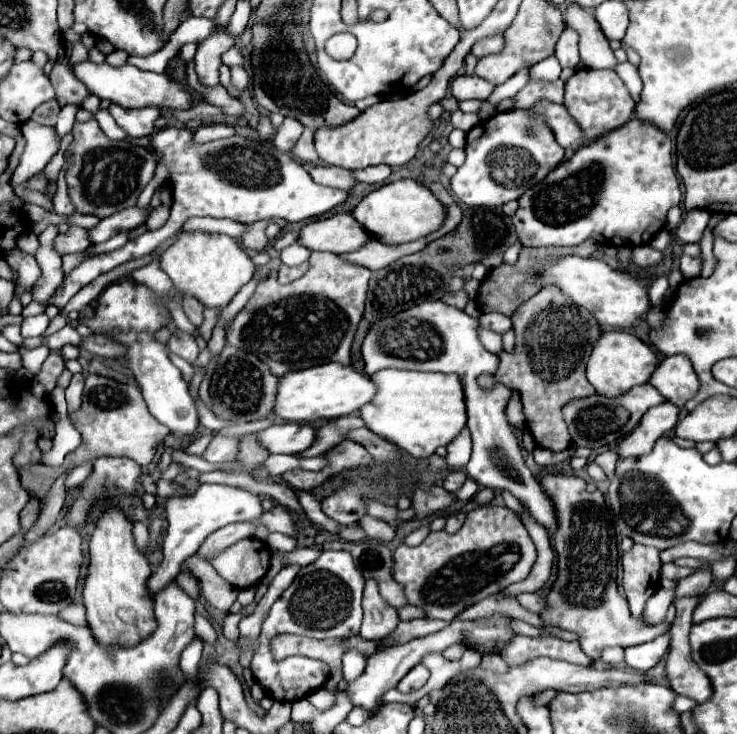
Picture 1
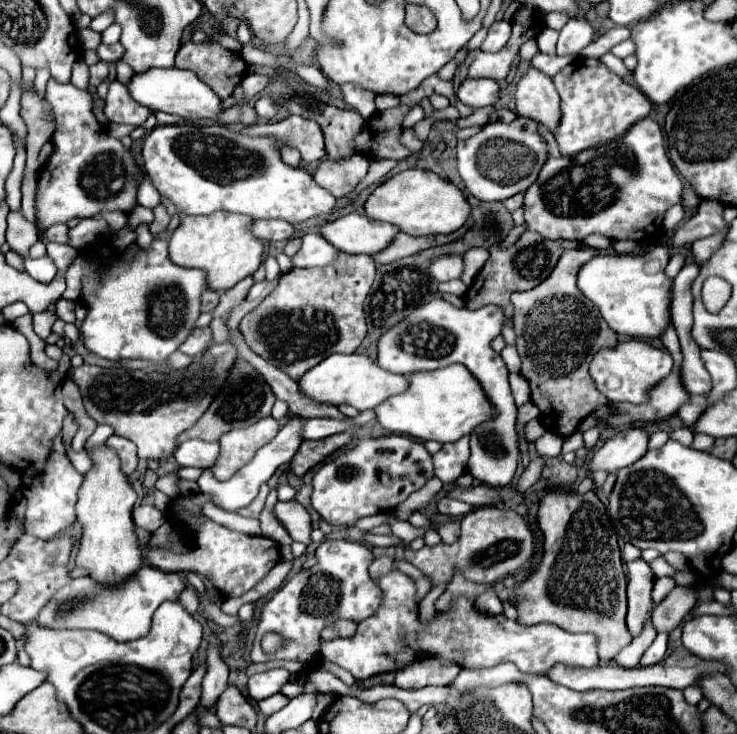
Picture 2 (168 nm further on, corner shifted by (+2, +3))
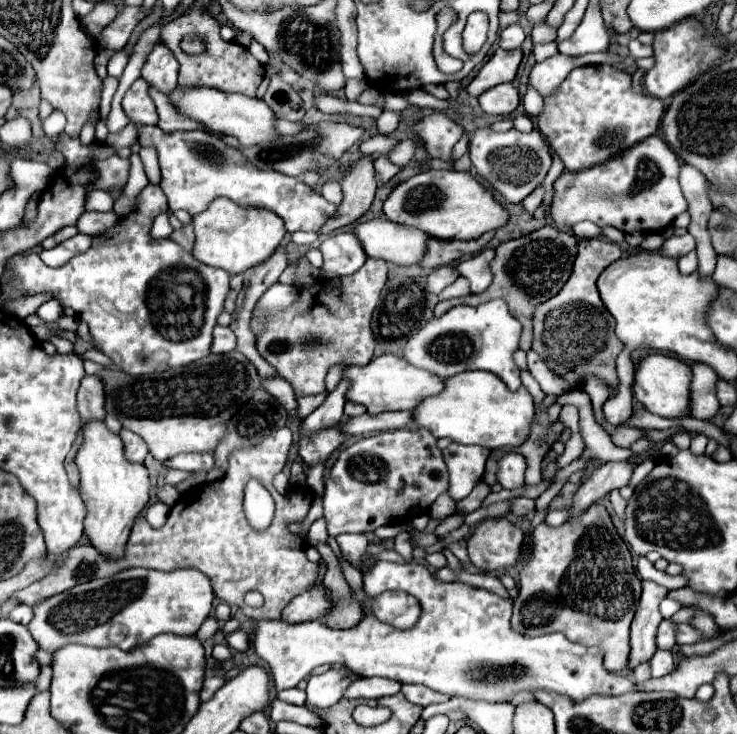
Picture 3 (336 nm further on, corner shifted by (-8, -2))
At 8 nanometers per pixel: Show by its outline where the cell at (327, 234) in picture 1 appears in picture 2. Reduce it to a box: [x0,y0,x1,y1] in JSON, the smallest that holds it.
[318,214,398,254]

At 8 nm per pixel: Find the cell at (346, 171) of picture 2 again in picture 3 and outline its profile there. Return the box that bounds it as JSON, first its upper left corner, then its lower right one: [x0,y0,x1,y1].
[318,181,344,205]

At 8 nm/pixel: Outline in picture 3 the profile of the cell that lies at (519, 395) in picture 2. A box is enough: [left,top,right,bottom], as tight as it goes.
[416,371,534,449]

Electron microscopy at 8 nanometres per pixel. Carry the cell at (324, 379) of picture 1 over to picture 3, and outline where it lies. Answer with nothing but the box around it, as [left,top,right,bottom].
[344,353,444,415]

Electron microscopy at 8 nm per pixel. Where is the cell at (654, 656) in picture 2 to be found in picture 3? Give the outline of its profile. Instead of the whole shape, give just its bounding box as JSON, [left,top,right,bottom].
[648,649,676,677]

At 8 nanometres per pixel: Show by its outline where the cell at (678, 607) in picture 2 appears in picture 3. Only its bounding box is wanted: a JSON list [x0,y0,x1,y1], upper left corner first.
[656,619,676,649]

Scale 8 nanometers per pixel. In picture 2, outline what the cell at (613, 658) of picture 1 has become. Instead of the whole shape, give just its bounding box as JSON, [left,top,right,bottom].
[614,618,656,668]

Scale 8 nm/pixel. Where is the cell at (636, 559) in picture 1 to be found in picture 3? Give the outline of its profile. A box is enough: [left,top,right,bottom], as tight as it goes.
[628,581,668,671]

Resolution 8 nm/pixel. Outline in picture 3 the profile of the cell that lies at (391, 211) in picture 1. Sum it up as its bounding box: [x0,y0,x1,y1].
[384,169,510,241]

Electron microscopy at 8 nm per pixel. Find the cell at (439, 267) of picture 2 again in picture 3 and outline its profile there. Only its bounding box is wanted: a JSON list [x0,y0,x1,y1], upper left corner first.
[426,265,460,295]

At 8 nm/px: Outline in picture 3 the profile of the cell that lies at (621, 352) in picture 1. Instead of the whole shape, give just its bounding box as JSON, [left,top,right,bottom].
[634,353,692,419]

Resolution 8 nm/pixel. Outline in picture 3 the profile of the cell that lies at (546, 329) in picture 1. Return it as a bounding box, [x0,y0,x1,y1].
[532,237,624,395]

